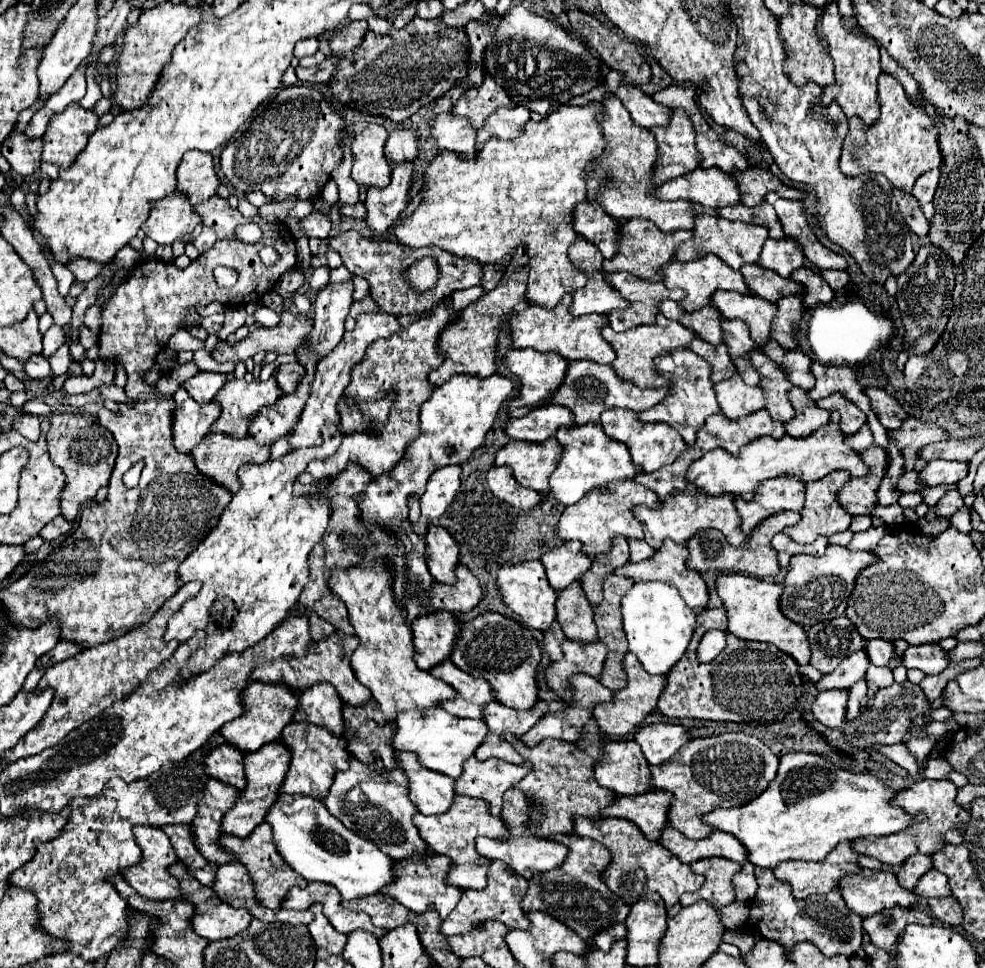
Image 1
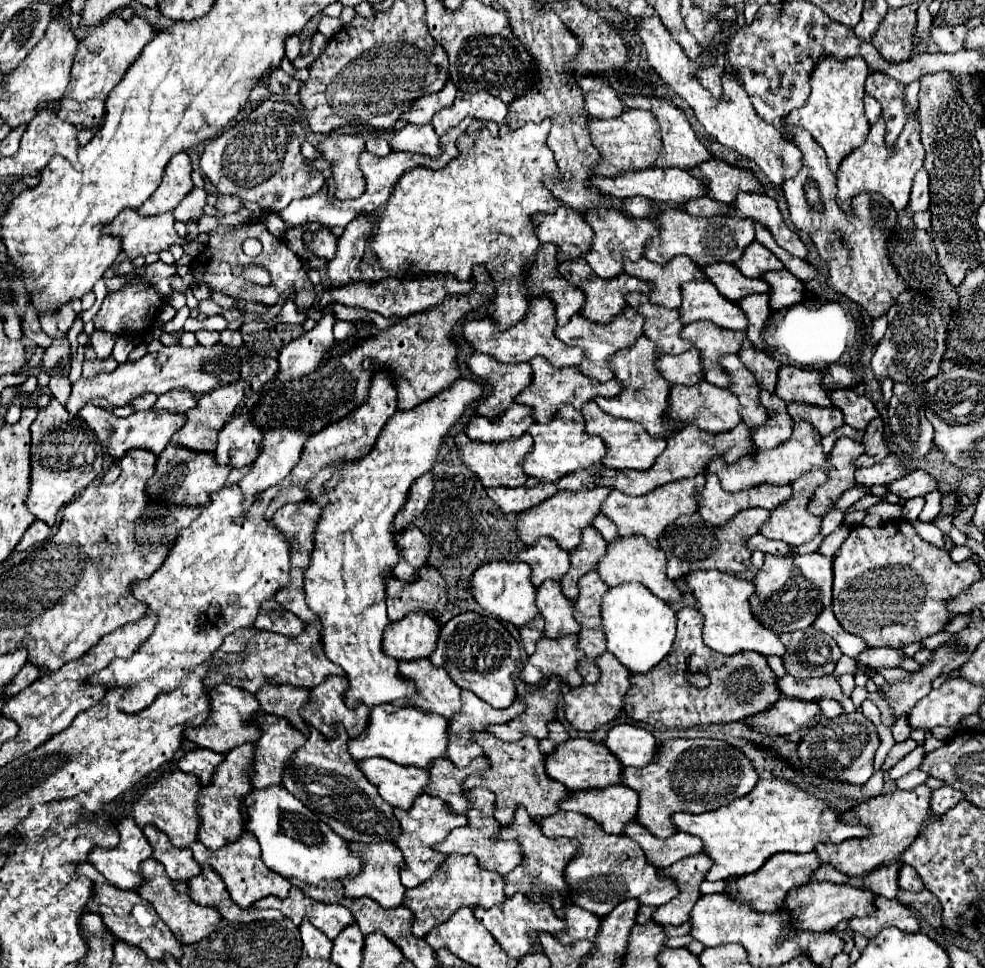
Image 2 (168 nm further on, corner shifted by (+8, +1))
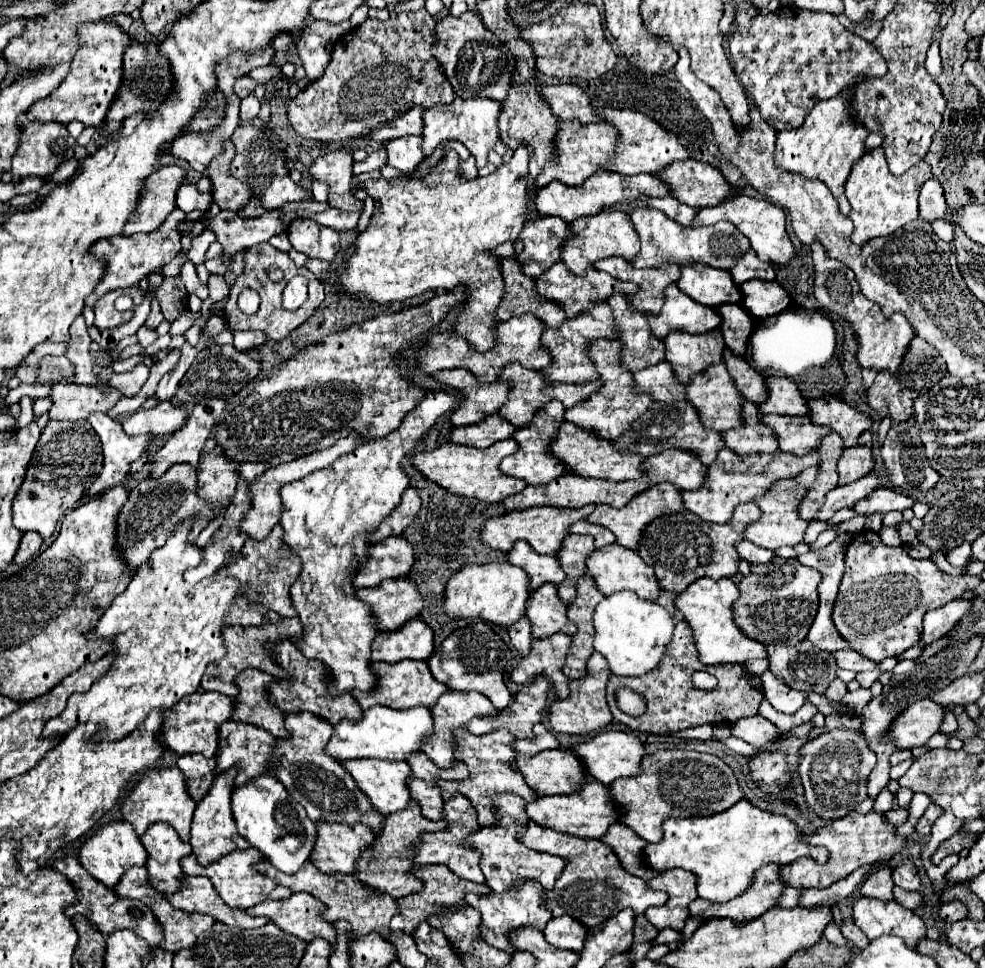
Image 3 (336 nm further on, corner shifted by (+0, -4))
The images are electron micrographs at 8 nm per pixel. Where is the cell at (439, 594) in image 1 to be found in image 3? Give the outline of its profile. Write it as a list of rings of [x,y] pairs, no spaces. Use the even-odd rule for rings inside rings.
[[[408,578],[384,580],[374,588],[360,588],[360,596],[376,610],[380,618],[380,630],[400,630],[408,620],[418,618],[424,610],[424,596],[418,584]]]

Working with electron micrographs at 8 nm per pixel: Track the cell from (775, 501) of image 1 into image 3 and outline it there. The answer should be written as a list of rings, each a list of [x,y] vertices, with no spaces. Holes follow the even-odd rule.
[[[730,448],[720,450],[716,462],[710,464],[708,468],[708,482],[700,490],[686,490],[682,492],[684,506],[686,510],[694,512],[706,522],[714,524],[724,524],[732,518],[734,508],[744,502],[754,502],[754,498],[764,496],[770,486],[778,480],[786,478],[796,478],[804,468],[816,466],[820,462],[820,452],[812,450],[806,456],[796,456],[796,454],[750,454],[750,456],[740,456]]]

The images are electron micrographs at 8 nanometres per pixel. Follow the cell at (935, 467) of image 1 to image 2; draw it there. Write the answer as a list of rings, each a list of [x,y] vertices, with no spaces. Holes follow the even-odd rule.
[[[912,471],[892,483],[886,485],[888,493],[898,495],[900,499],[914,499],[914,497],[924,497],[926,493],[936,489],[936,481],[924,473],[924,471]]]

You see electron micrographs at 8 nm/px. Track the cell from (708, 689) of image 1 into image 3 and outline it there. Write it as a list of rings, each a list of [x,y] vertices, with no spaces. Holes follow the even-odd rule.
[[[678,620],[674,628],[674,636],[672,636],[672,646],[668,646],[668,658],[664,658],[664,662],[660,662],[660,666],[656,666],[652,674],[644,674],[638,678],[628,678],[628,676],[610,678],[606,698],[614,718],[638,732],[672,734],[672,732],[682,732],[700,724],[734,724],[736,720],[744,716],[758,714],[758,706],[764,700],[764,692],[756,684],[752,684],[754,676],[750,674],[746,666],[742,664],[706,666],[706,670],[718,678],[718,686],[712,692],[702,692],[692,686],[690,682],[692,670],[704,670],[704,664],[698,660],[692,628],[688,626],[686,620]],[[618,688],[632,688],[634,692],[642,694],[642,698],[646,700],[646,712],[636,718],[624,714],[616,702]]]

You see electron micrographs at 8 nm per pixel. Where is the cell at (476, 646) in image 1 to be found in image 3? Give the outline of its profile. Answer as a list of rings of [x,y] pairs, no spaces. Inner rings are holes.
[[[474,622],[454,630],[428,660],[430,672],[438,682],[458,692],[476,690],[488,696],[490,702],[496,706],[496,710],[504,710],[514,698],[514,694],[508,690],[504,682],[506,668],[510,668],[512,664],[514,664],[512,650],[504,644],[500,634],[494,632],[486,622]]]

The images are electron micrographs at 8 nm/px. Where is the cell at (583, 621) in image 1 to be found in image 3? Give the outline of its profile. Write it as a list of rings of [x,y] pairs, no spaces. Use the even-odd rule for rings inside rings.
[[[550,582],[530,594],[526,616],[532,622],[534,638],[550,638],[556,632],[574,636],[578,632],[576,624],[566,616],[566,604],[560,600],[556,586]]]

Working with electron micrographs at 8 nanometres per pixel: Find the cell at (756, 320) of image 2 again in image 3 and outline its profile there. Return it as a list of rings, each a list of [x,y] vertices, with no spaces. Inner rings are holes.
[[[728,304],[716,308],[720,316],[724,316],[724,326],[720,326],[726,346],[738,354],[744,356],[748,352],[748,340],[754,332],[754,318],[742,304]]]

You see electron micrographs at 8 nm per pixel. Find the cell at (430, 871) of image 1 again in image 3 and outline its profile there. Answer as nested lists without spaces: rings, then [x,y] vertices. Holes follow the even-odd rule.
[[[316,824],[320,830],[320,846],[312,852],[312,864],[316,864],[326,874],[350,874],[356,876],[356,862],[362,856],[364,848],[370,850],[376,844],[376,836],[368,826],[324,826]]]

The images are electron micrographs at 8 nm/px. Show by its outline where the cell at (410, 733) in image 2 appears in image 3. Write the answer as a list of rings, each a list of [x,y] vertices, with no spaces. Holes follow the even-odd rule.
[[[372,706],[364,710],[360,722],[340,722],[334,726],[326,752],[338,760],[354,758],[382,758],[382,760],[406,760],[410,754],[422,752],[422,744],[434,732],[434,716],[428,708],[392,710],[386,706]]]

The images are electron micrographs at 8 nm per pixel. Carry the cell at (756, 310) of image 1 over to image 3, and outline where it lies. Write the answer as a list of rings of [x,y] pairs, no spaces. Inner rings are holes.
[[[676,284],[668,286],[666,294],[668,302],[664,302],[664,310],[650,316],[652,334],[656,334],[658,338],[666,338],[672,330],[700,334],[722,324],[722,316],[716,312],[716,308],[692,300]]]

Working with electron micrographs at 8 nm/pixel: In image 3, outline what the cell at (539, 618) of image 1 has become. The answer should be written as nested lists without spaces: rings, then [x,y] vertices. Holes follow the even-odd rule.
[[[492,562],[492,564],[474,564],[464,566],[446,586],[444,610],[452,618],[480,618],[484,622],[492,622],[498,626],[516,624],[526,610],[526,602],[530,596],[528,574],[508,562]]]

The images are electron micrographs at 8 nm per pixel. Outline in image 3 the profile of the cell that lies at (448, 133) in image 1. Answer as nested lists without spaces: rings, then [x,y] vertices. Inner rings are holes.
[[[402,136],[386,142],[388,164],[402,170],[412,172],[422,162],[422,136]]]

